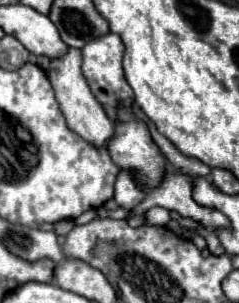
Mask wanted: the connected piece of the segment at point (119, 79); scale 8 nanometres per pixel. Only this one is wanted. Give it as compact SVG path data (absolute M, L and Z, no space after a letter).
M107 33L103 37L91 39L89 43L85 43L81 47L81 57L83 57L81 69L83 69L83 75L85 75L93 95L99 99L99 103L105 109L109 109L109 107L115 109L115 99L123 99L123 103L127 103L127 105L133 103L133 89L129 87L129 83L127 83L127 79L123 75L123 67L121 67L123 51L125 51L125 45L119 39L119 35L115 35L115 33Z

